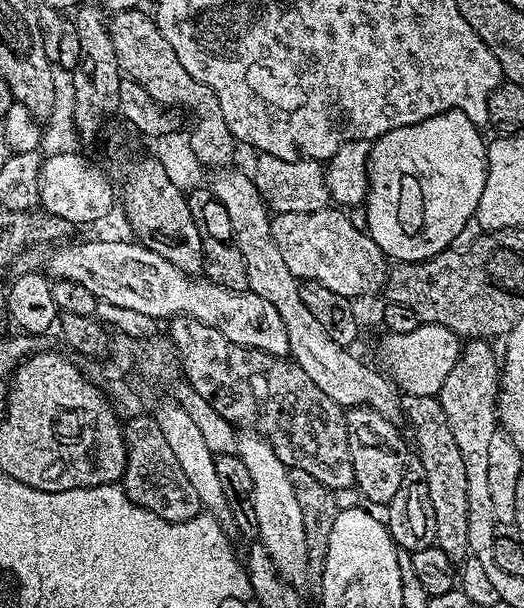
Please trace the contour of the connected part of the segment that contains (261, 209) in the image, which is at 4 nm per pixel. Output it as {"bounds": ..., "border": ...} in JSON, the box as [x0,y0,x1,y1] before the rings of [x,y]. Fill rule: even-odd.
{"bounds":[212,169,400,421],"border":[[[222,169],[217,172],[212,186],[213,198],[220,204],[222,210],[226,212],[226,223],[229,226],[232,242],[240,249],[240,257],[244,257],[244,265],[248,268],[248,288],[255,291],[264,301],[269,301],[276,308],[276,313],[280,313],[280,321],[284,321],[284,329],[288,333],[288,345],[290,346],[289,358],[308,373],[308,378],[319,387],[320,393],[325,393],[327,397],[332,397],[332,401],[339,403],[344,409],[351,407],[369,407],[372,411],[379,411],[385,418],[391,421],[397,420],[400,415],[400,401],[391,380],[385,374],[373,371],[370,367],[365,367],[356,356],[353,350],[344,348],[328,333],[324,333],[320,321],[312,317],[308,305],[300,301],[300,281],[288,269],[288,264],[284,262],[284,256],[280,249],[276,249],[276,241],[270,235],[271,212],[266,203],[262,200],[261,194],[254,187],[253,178],[242,171],[230,171],[231,169]]]}

